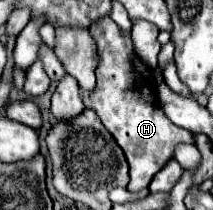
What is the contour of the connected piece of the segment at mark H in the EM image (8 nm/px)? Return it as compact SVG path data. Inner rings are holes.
M102 17L102 21L96 21L96 25L90 27L92 37L98 43L98 53L100 53L100 65L96 69L96 87L94 93L82 93L84 105L86 107L96 107L96 113L100 117L100 121L104 123L104 127L114 133L114 139L118 141L118 145L122 147L128 165L130 165L130 183L128 183L128 191L142 191L148 187L150 179L162 169L162 165L174 157L174 147L178 143L194 143L194 137L190 131L174 125L162 111L162 107L158 103L152 103L152 89L156 89L156 81L150 79L154 77L154 69L150 69L134 51L134 43L130 39L128 33L124 33L110 17Z

